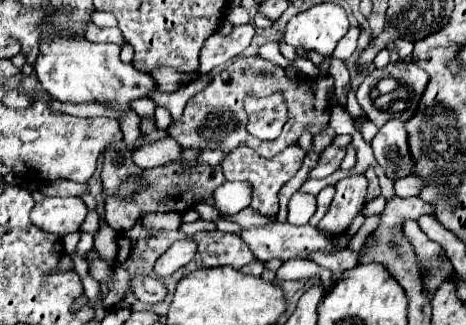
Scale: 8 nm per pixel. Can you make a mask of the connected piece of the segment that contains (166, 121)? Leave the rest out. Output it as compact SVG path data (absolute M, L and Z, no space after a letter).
M156 106L154 118L158 128L163 130L166 130L172 122L169 111L162 106Z

